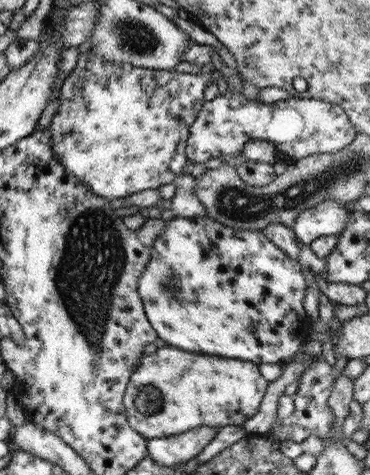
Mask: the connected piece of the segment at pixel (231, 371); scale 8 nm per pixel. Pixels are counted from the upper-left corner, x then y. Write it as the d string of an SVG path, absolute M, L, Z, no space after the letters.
M157 347L152 354L143 354L135 364L135 369L126 384L122 404L132 430L145 440L164 438L185 433L199 426L241 427L247 419L257 413L267 386L267 380L262 378L258 366L252 362L241 361L239 364L237 358L219 358L219 356L191 354L175 348Z

